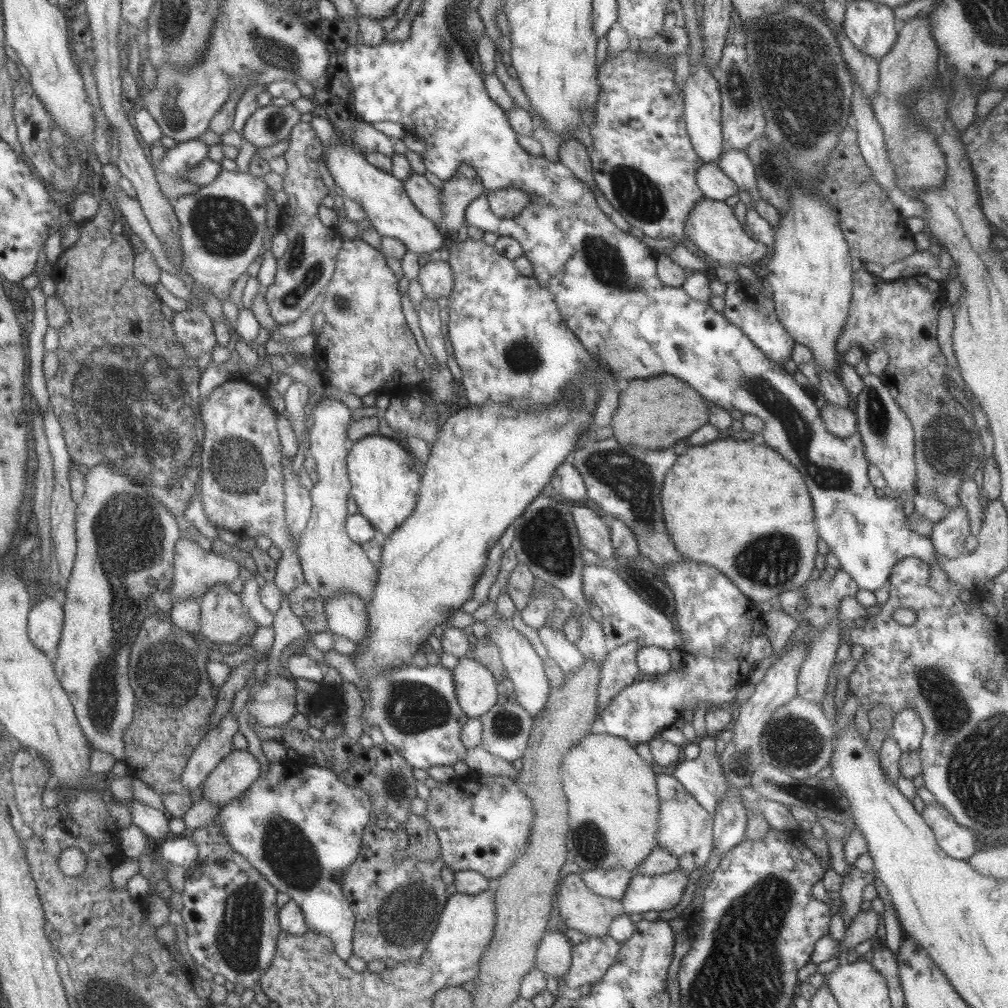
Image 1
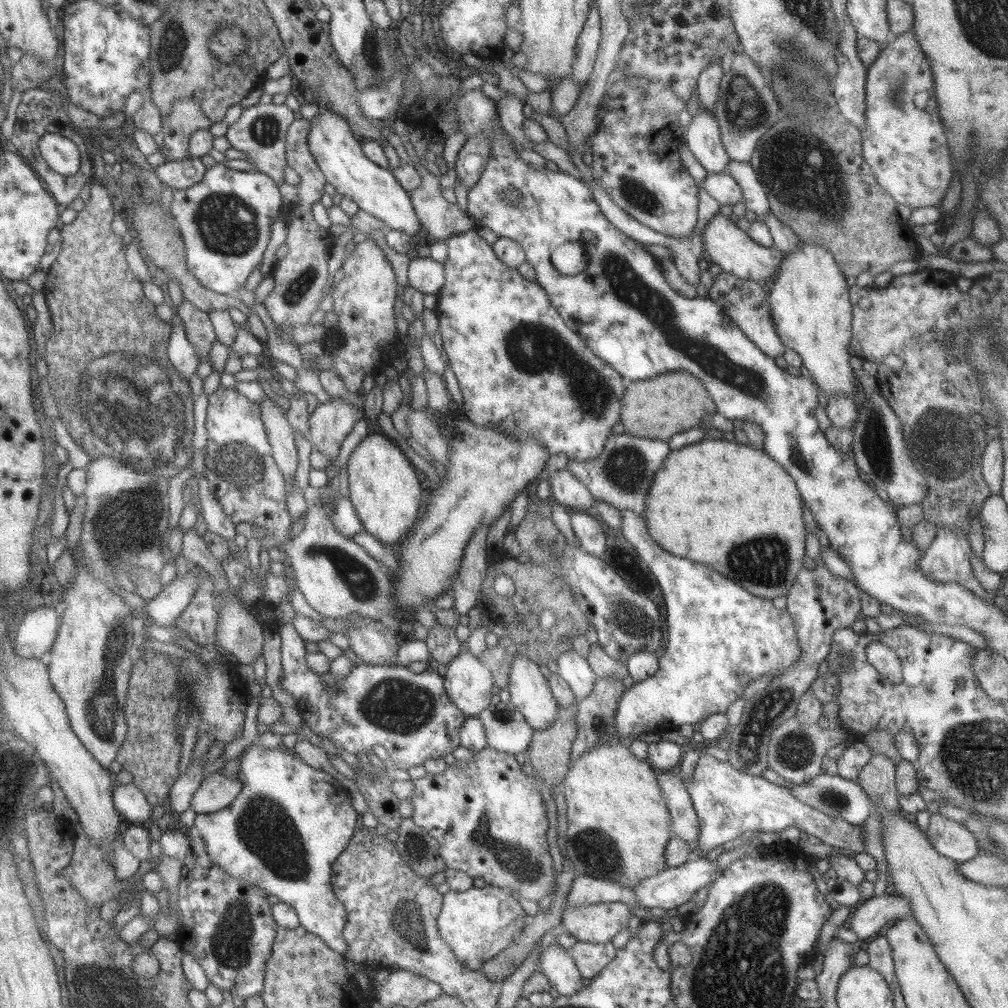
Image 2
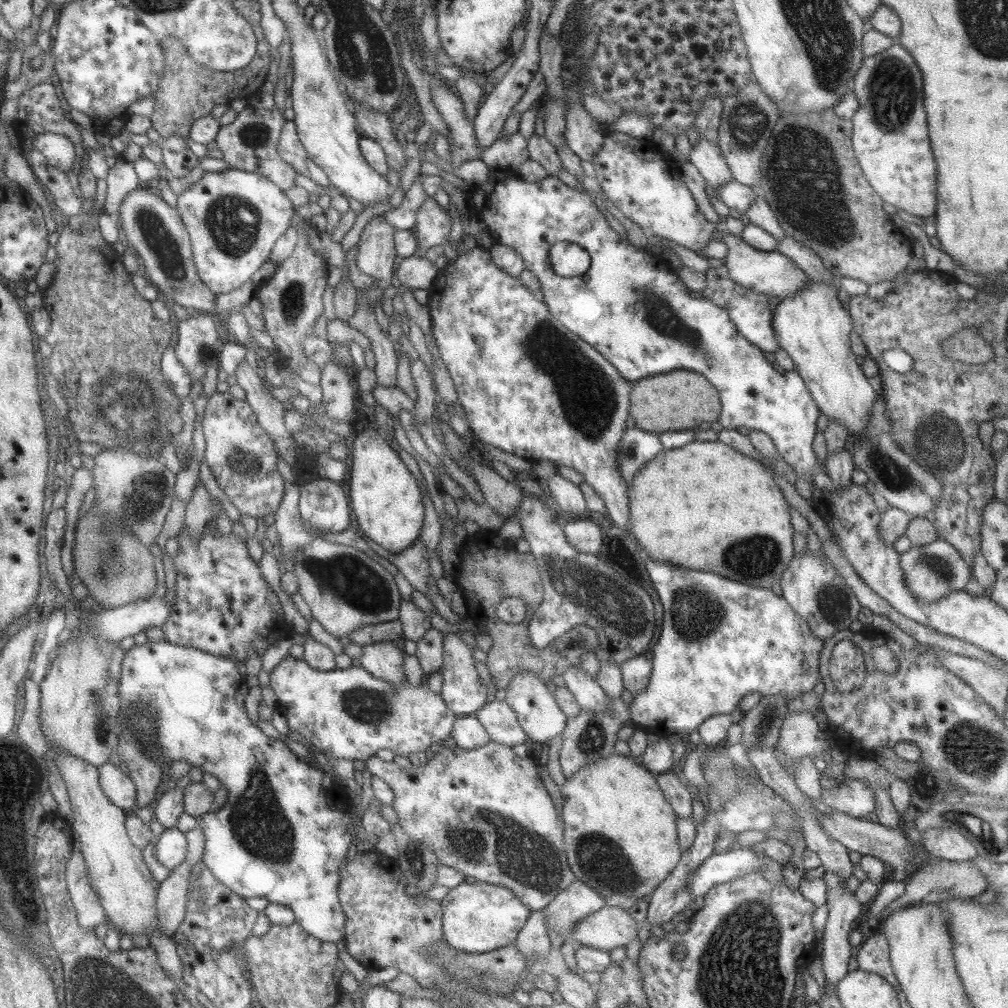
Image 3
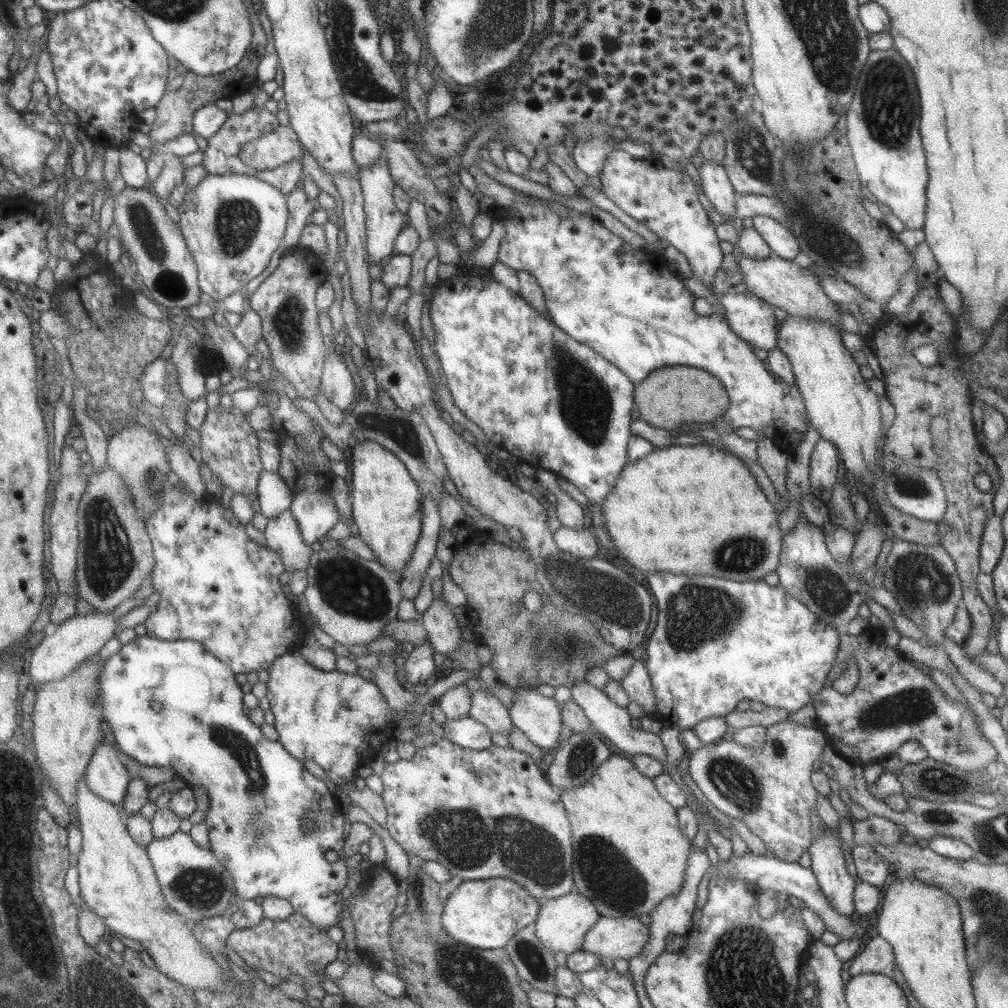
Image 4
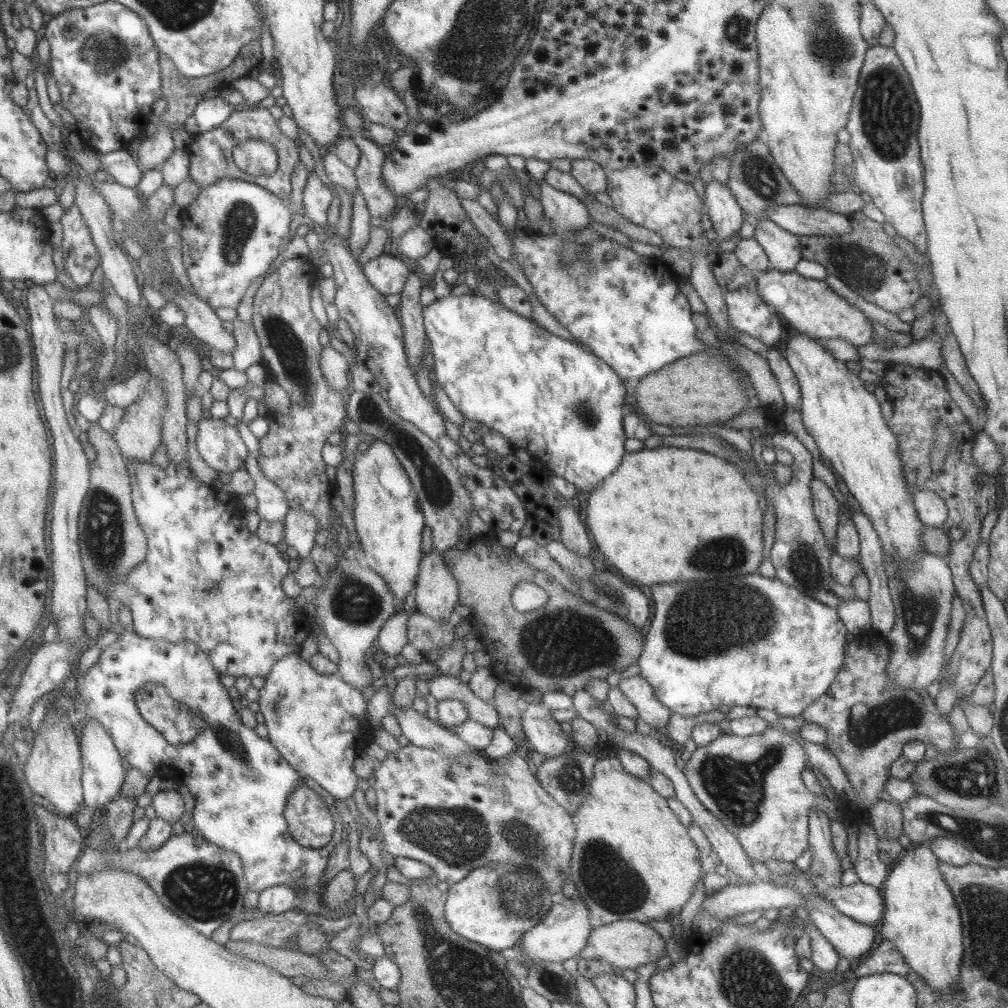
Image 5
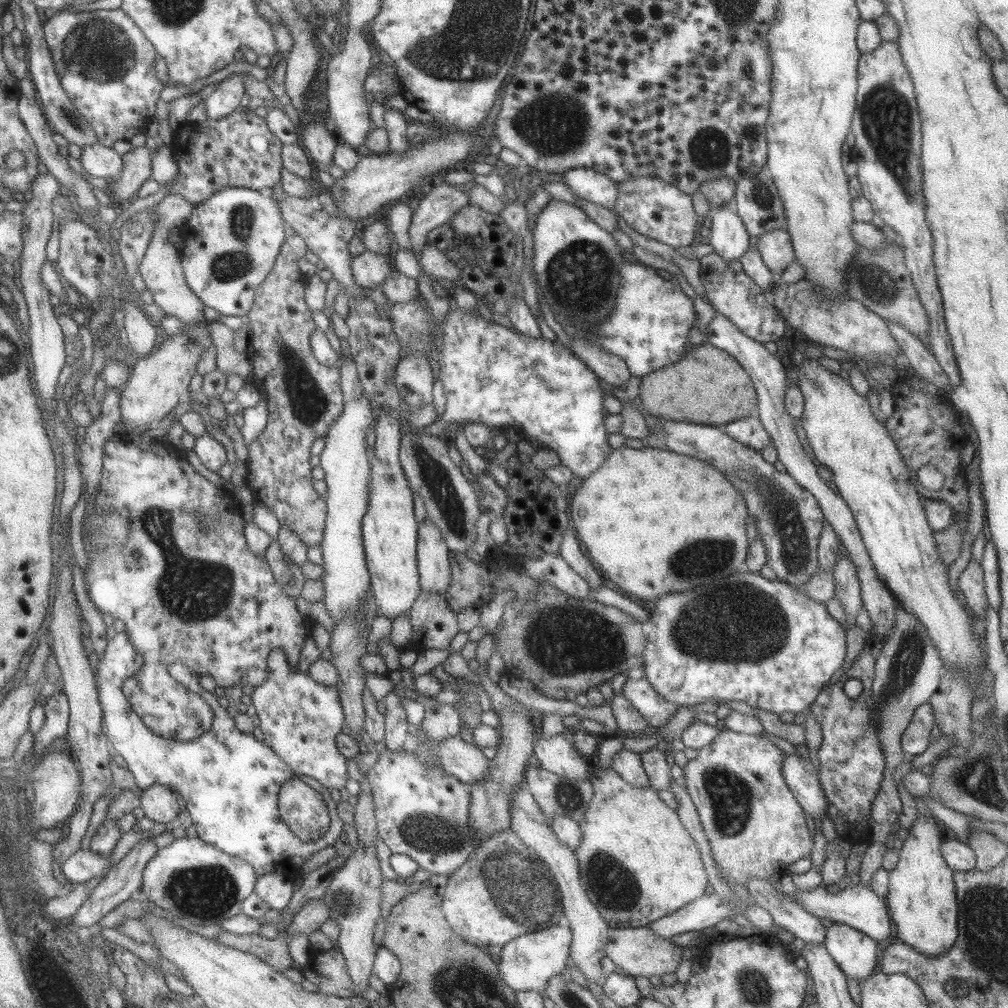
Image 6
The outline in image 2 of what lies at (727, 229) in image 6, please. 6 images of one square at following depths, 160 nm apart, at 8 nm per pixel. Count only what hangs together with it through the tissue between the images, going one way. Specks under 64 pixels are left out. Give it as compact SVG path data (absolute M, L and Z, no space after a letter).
M699 109L691 118L684 132L684 144L695 157L695 160L705 169L707 175L724 173L730 162L727 152L721 143L719 127L714 113Z

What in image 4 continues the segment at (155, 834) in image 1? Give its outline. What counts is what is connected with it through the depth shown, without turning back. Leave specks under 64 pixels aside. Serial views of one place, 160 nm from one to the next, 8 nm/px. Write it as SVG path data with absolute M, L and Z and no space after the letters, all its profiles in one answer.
M101 741L87 763L84 781L99 798L119 804L131 778L115 752L109 741Z

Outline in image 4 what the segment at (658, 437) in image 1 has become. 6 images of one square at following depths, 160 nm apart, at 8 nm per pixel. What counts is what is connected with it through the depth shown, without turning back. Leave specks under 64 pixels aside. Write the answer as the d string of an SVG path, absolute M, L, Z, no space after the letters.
M665 366L653 370L643 382L634 388L634 403L639 418L657 428L673 429L681 422L711 422L727 410L729 397L724 386L709 372L691 366Z

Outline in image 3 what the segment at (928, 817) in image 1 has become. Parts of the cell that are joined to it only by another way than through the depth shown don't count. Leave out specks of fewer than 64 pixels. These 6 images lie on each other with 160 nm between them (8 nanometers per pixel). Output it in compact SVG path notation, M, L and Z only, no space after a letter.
M928 828L921 833L920 844L935 858L947 861L969 861L977 855L971 841L948 828Z

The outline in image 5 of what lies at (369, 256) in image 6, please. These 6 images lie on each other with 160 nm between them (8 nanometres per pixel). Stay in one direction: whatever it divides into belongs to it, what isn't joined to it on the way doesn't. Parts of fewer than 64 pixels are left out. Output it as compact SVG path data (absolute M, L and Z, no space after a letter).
M387 251L377 258L364 261L361 267L369 284L382 295L399 293L411 272L403 261Z

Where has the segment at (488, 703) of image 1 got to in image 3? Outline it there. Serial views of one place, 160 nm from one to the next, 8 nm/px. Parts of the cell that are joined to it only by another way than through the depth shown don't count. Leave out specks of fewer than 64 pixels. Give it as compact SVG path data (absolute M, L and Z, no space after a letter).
M442 632L443 634L443 658L440 673L442 676L442 687L440 689L440 697L445 703L445 707L453 712L456 716L462 717L472 715L484 706L487 689L485 684L481 684L477 671L473 667L472 651L467 644L461 640L459 632L451 634L450 632Z

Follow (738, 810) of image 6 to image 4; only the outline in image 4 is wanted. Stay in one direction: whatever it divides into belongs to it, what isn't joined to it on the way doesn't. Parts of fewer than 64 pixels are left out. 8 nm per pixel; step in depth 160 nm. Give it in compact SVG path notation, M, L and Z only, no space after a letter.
M788 720L777 722L766 728L766 737L759 748L751 748L741 746L737 744L731 738L725 737L715 743L702 743L701 747L690 753L689 762L687 764L688 774L692 778L693 782L697 785L697 788L702 792L703 796L711 802L711 806L714 806L728 816L728 818L735 818L745 824L745 826L754 834L758 836L764 846L770 850L771 856L784 862L798 862L801 855L806 852L807 847L812 841L812 832L810 827L810 812L814 810L818 792L813 788L810 781L810 774L813 771L813 762L818 760L821 749L827 745L826 735L818 728L807 728L795 722L788 722Z

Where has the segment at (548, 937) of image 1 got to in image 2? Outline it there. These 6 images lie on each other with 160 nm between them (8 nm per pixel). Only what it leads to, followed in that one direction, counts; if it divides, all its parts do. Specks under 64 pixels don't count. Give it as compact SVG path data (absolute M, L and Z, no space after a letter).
M560 945L547 947L539 958L539 970L547 977L549 984L561 996L573 996L583 987L569 951Z

